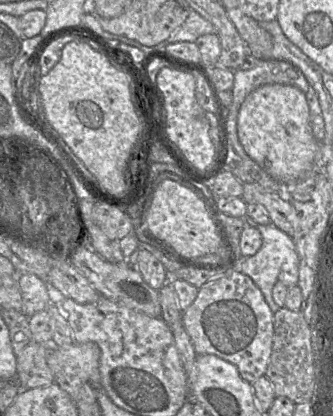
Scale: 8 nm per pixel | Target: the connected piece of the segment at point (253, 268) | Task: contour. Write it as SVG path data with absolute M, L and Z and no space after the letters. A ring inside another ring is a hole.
M245 215L241 217L249 226L256 228L262 236L262 246L259 251L250 257L240 258L238 265L234 270L239 271L248 277L250 277L257 287L262 292L266 303L273 313L277 312L281 307L278 306L272 296L273 286L278 281L278 275L281 272L283 264L295 264L298 265L299 270L299 259L296 252L296 247L291 237L286 233L271 225L260 225L257 224L251 217Z

